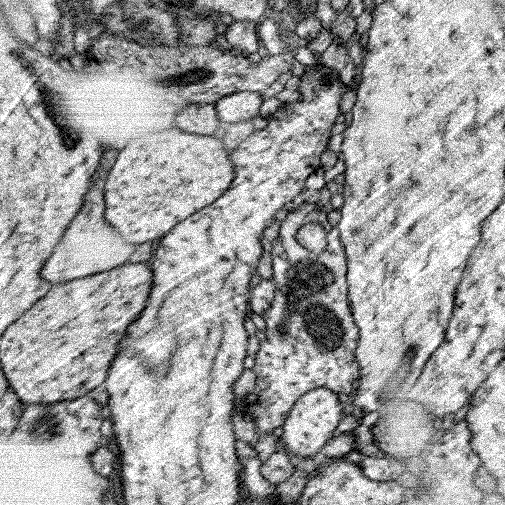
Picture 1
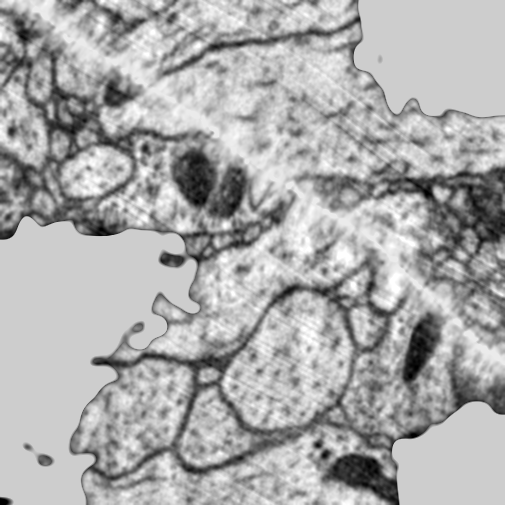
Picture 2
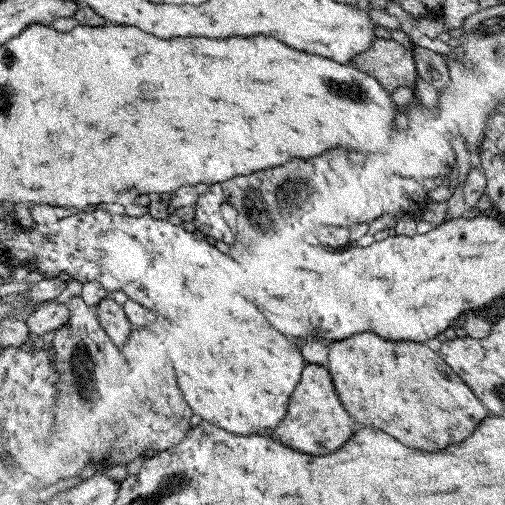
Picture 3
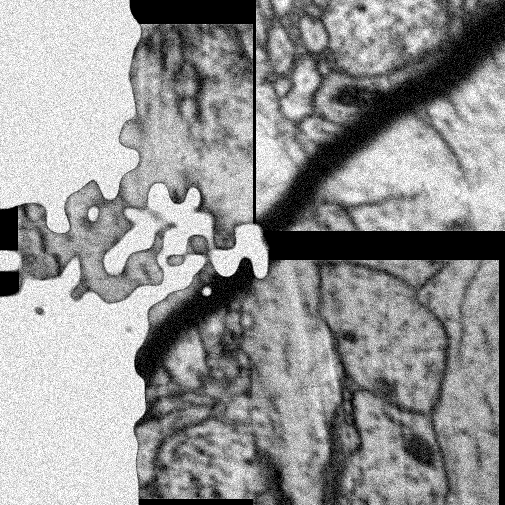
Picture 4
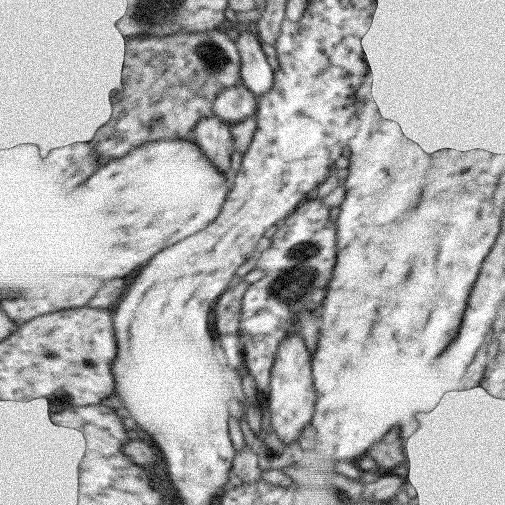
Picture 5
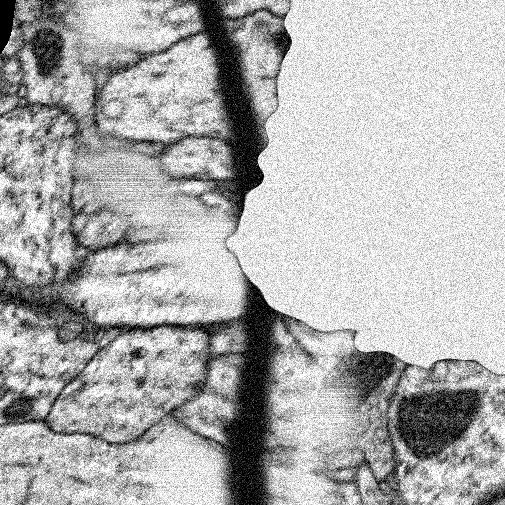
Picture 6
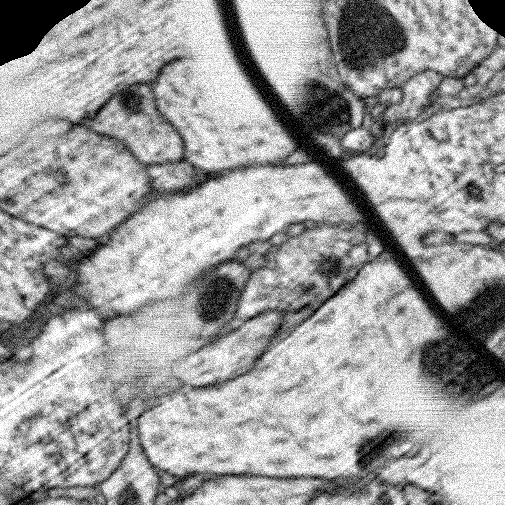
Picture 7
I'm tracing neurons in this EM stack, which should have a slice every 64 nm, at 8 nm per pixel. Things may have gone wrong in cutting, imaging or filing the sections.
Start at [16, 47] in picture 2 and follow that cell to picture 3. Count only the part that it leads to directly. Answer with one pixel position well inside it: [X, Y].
[458, 5]

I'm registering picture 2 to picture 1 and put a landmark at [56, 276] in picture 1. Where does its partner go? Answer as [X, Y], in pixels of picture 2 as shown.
[187, 452]

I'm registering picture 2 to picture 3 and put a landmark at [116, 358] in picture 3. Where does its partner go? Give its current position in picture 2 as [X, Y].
[388, 328]

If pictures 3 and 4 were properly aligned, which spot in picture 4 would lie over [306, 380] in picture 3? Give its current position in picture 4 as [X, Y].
[375, 211]

